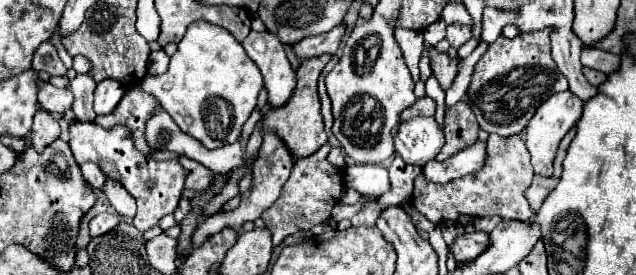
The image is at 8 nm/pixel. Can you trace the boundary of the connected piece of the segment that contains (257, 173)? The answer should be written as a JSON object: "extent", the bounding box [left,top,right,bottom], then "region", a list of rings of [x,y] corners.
{"extent":[180,133,294,259],"region":[[[266,133],[266,135],[264,135],[264,141],[262,141],[262,147],[260,147],[260,153],[258,153],[258,161],[256,161],[254,167],[252,167],[252,185],[250,185],[250,189],[248,189],[246,193],[240,193],[240,197],[242,197],[240,205],[238,205],[234,211],[230,211],[230,213],[216,213],[216,215],[208,217],[208,219],[194,231],[190,245],[188,245],[186,249],[182,249],[180,255],[186,259],[186,253],[190,255],[190,253],[192,253],[198,245],[202,245],[208,237],[212,237],[214,233],[220,233],[220,231],[226,229],[226,227],[230,227],[230,229],[234,229],[236,233],[240,233],[240,229],[242,229],[242,225],[244,225],[246,221],[256,221],[256,219],[262,215],[262,211],[268,209],[268,207],[278,199],[278,193],[280,193],[282,185],[286,183],[292,165],[294,165],[294,159],[290,157],[290,153],[286,153],[286,145],[282,145],[282,141],[278,141],[278,137],[274,137],[274,133]]]}

